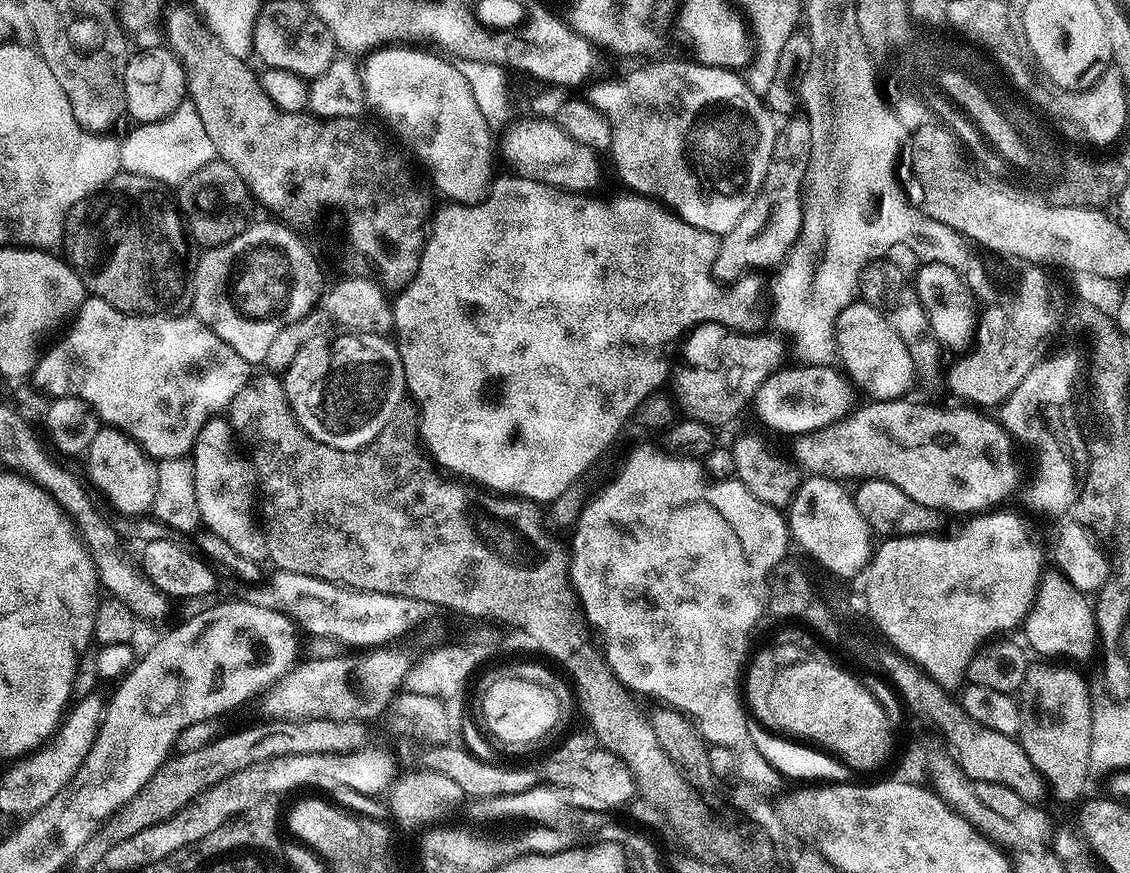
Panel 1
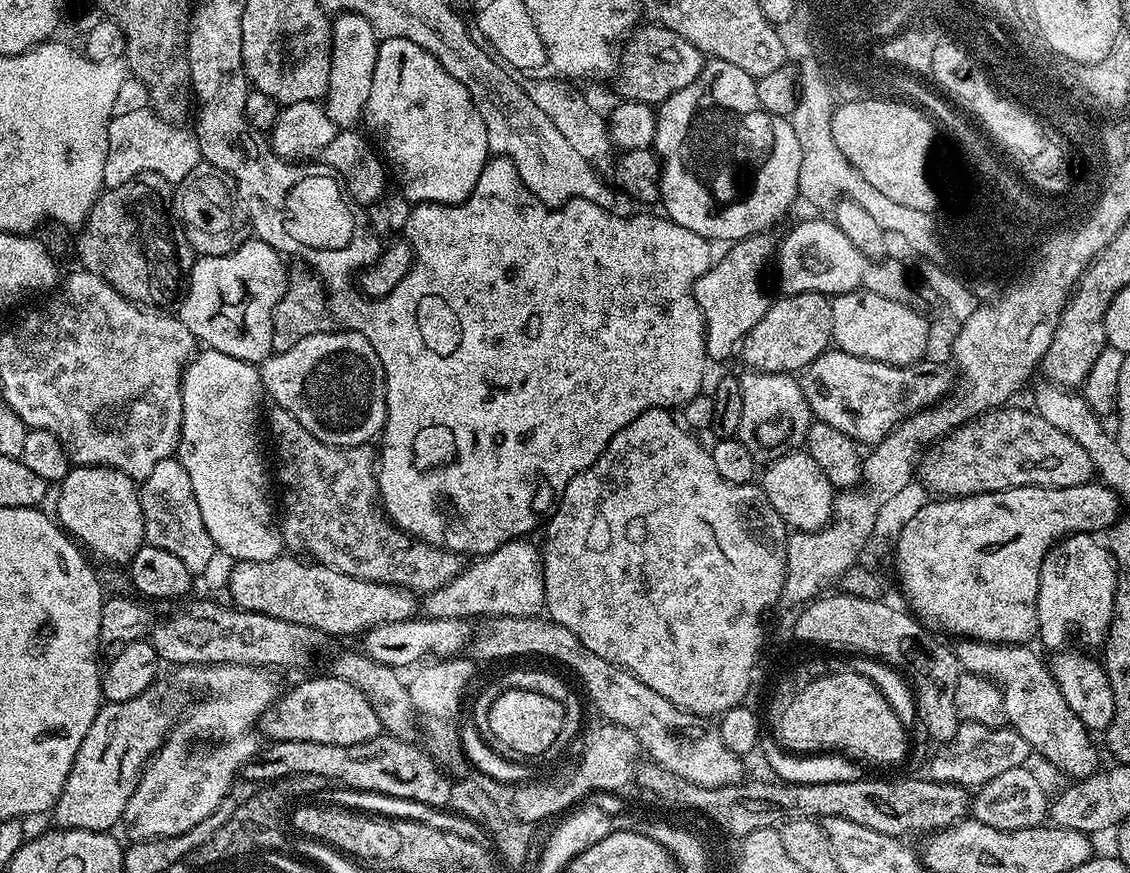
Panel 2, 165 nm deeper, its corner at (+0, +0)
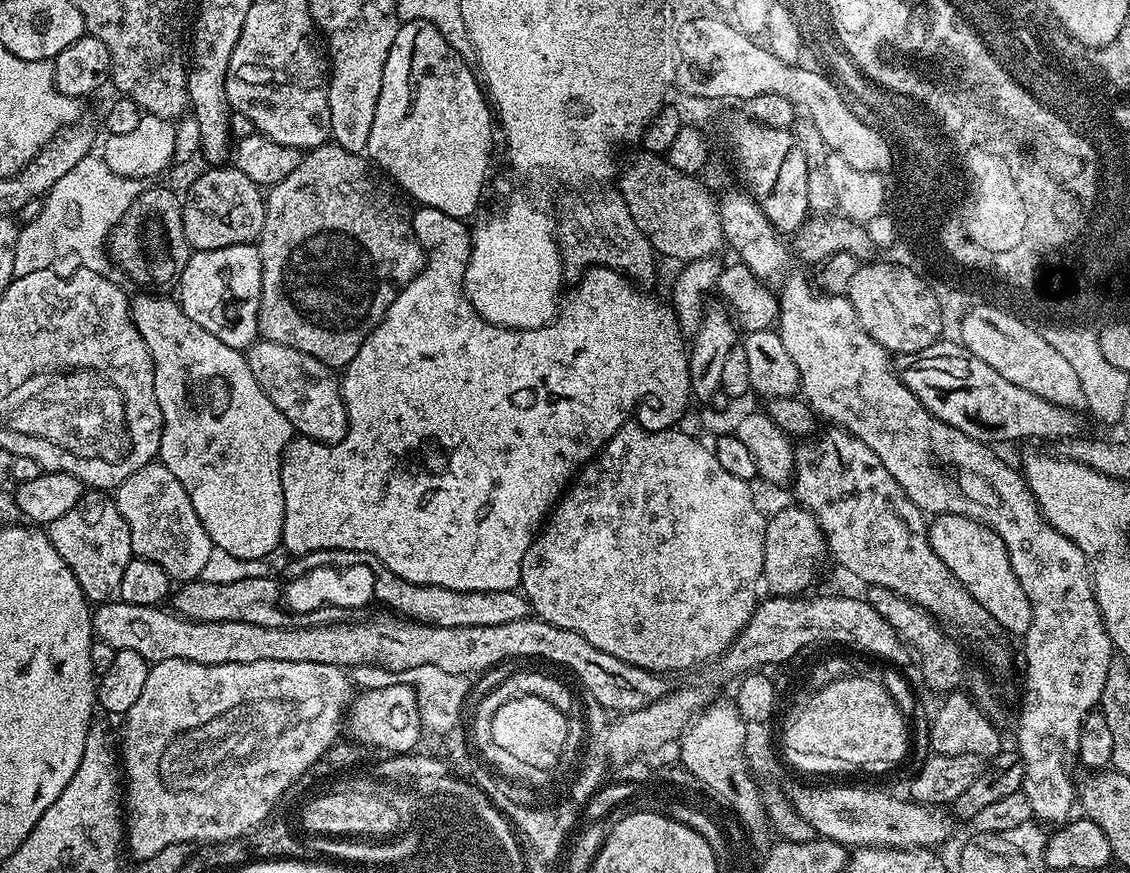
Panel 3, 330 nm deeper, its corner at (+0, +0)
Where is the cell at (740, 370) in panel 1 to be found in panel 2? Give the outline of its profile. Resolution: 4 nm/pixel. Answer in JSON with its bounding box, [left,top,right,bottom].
[739,292,834,373]

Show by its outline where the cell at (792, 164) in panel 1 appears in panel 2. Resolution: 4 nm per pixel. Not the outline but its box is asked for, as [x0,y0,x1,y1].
[692,234,774,361]

